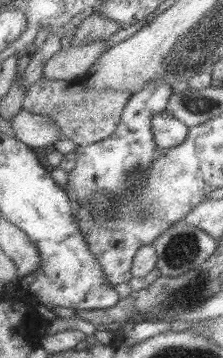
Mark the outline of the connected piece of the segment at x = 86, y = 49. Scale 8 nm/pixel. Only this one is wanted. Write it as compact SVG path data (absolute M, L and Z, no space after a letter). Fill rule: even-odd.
M95 40L59 50L43 65L43 78L55 80L80 79L89 67L106 52L107 40Z

